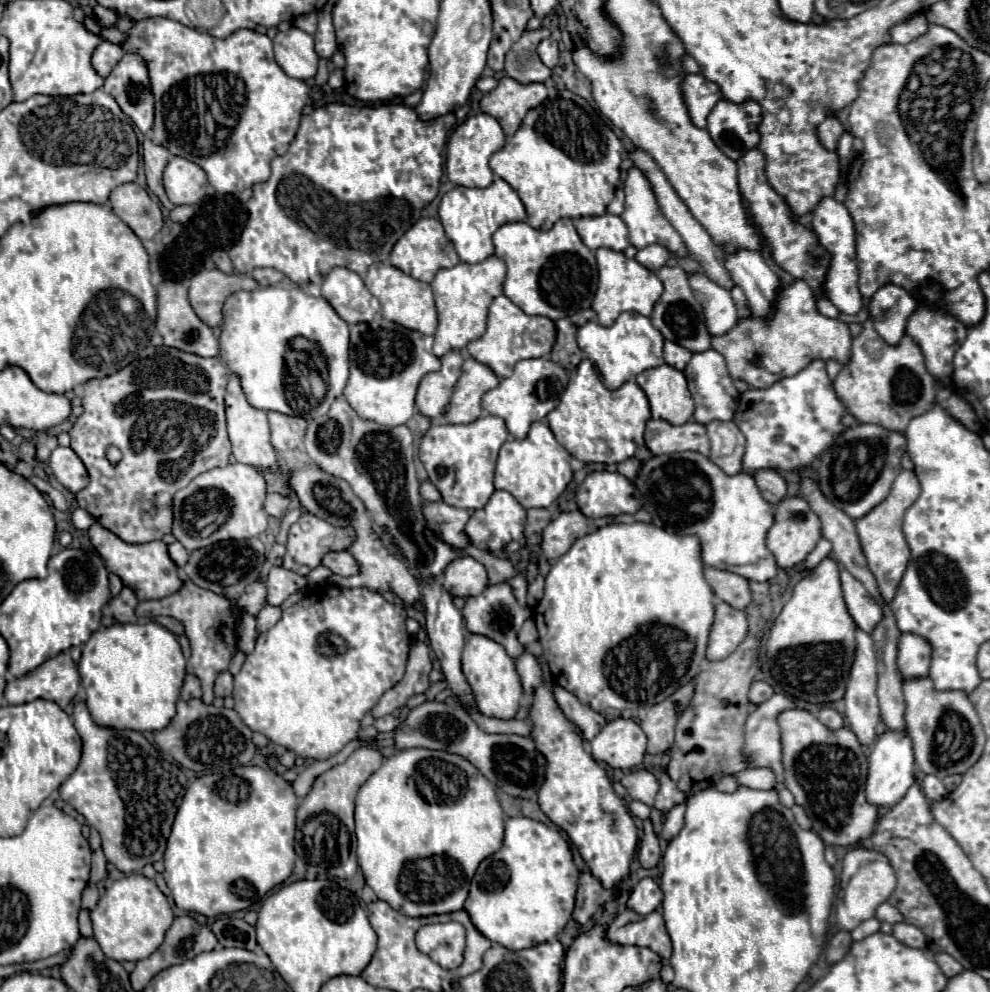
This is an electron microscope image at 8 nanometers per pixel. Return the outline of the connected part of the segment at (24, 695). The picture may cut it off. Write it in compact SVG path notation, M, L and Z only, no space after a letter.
M62 652L24 678L14 678L6 684L6 700L10 704L26 704L38 698L52 700L60 708L66 708L80 688L80 676L70 654Z

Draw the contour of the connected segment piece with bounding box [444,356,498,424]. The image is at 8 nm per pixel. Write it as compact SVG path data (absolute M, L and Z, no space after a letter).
M466 358L462 364L462 374L454 386L452 398L444 412L444 422L448 424L470 424L482 416L482 394L498 386L498 376L474 358Z

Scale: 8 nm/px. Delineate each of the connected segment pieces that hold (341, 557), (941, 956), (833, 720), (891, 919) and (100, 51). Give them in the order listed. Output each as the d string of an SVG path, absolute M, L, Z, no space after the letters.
M326 552L322 558L322 566L340 576L352 576L354 572L358 572L358 566L348 552Z
M936 952L934 958L936 958L936 964L940 966L940 970L942 970L946 976L954 976L954 974L958 974L958 972L964 970L962 964L958 964L958 962L956 962L950 954L946 954L946 952Z
M822 708L822 710L818 712L818 720L820 720L826 728L830 728L830 730L840 730L840 728L844 726L842 716L840 716L836 710L832 710L832 708Z
M886 902L886 904L880 904L880 908L878 908L878 912L876 912L876 918L878 918L880 922L888 922L888 924L898 924L898 922L904 920L902 914L900 914L894 906L890 906L888 902Z
M102 40L100 46L96 48L94 56L92 56L92 66L94 66L94 70L102 78L106 78L112 72L112 68L118 64L118 60L122 56L124 56L124 50L118 44L112 44L108 40Z

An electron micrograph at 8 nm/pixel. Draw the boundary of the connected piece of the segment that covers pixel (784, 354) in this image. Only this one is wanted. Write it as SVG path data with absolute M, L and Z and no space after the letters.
M804 280L782 286L776 302L776 312L768 320L740 320L726 336L712 338L712 348L718 350L728 364L732 378L748 382L752 388L768 388L774 382L798 374L812 360L836 360L838 364L850 362L850 330L848 324L826 318L816 310L816 296Z

